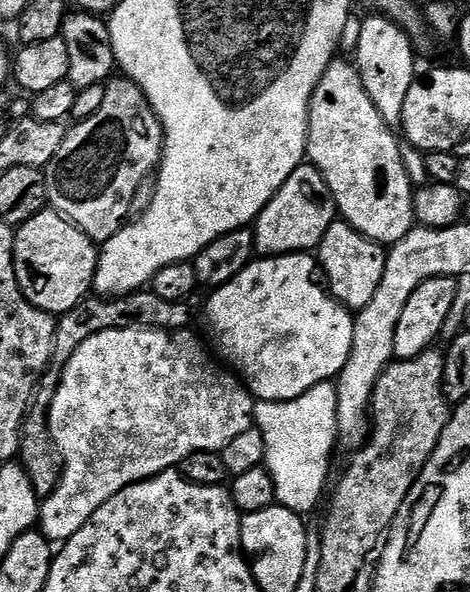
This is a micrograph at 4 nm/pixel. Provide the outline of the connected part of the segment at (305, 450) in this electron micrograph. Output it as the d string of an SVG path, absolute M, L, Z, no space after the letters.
M333 381L316 384L304 396L287 402L258 402L254 408L256 428L264 436L266 461L264 463L276 484L276 502L286 506L293 514L309 516L322 498L326 486L326 473L330 470L330 453L336 450L338 437L338 387Z

